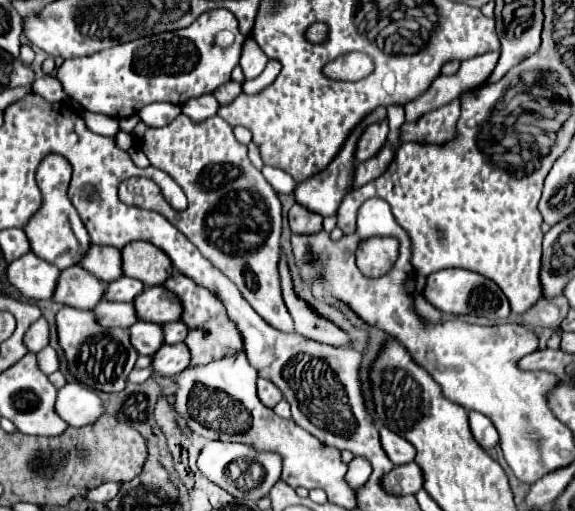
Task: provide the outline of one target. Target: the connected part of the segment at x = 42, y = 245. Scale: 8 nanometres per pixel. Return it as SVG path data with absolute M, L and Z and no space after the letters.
M47 155L41 161L41 165L37 169L37 185L43 193L43 205L37 211L37 215L33 215L29 225L25 227L25 233L31 243L31 251L35 255L39 255L41 259L57 265L59 269L67 269L67 267L77 265L87 255L87 251L91 247L89 233L67 197L69 179L71 179L71 165L67 163L65 157Z

